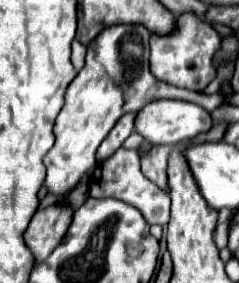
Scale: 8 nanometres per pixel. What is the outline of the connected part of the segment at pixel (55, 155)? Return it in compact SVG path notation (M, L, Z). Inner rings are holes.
M115 24L105 28L93 42L87 44L87 58L81 72L69 84L65 94L65 106L55 122L55 146L47 154L47 180L45 186L53 194L63 194L71 190L79 178L95 166L95 152L105 140L115 122L127 112L139 112L145 104L159 98L179 98L203 106L207 112L221 106L223 98L219 94L205 96L201 92L173 88L161 84L149 72L149 30L141 24ZM135 66L139 74L135 72Z

